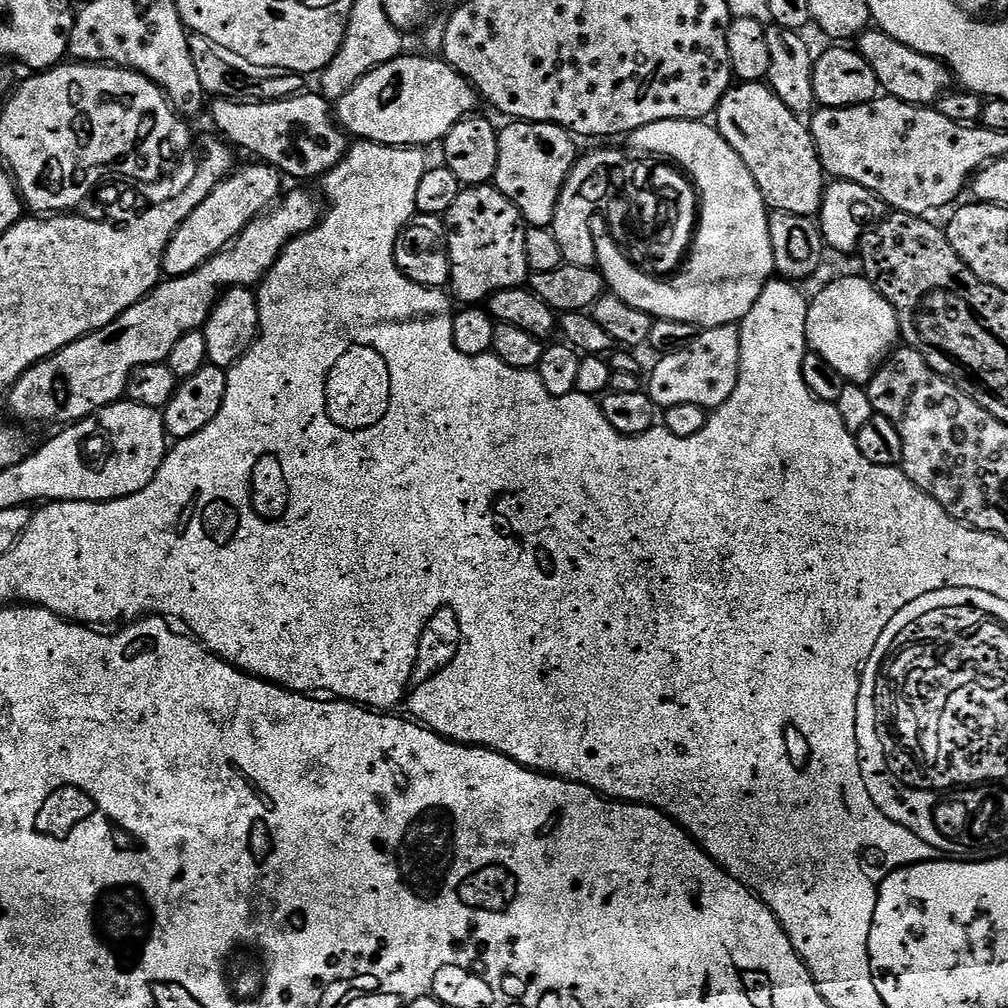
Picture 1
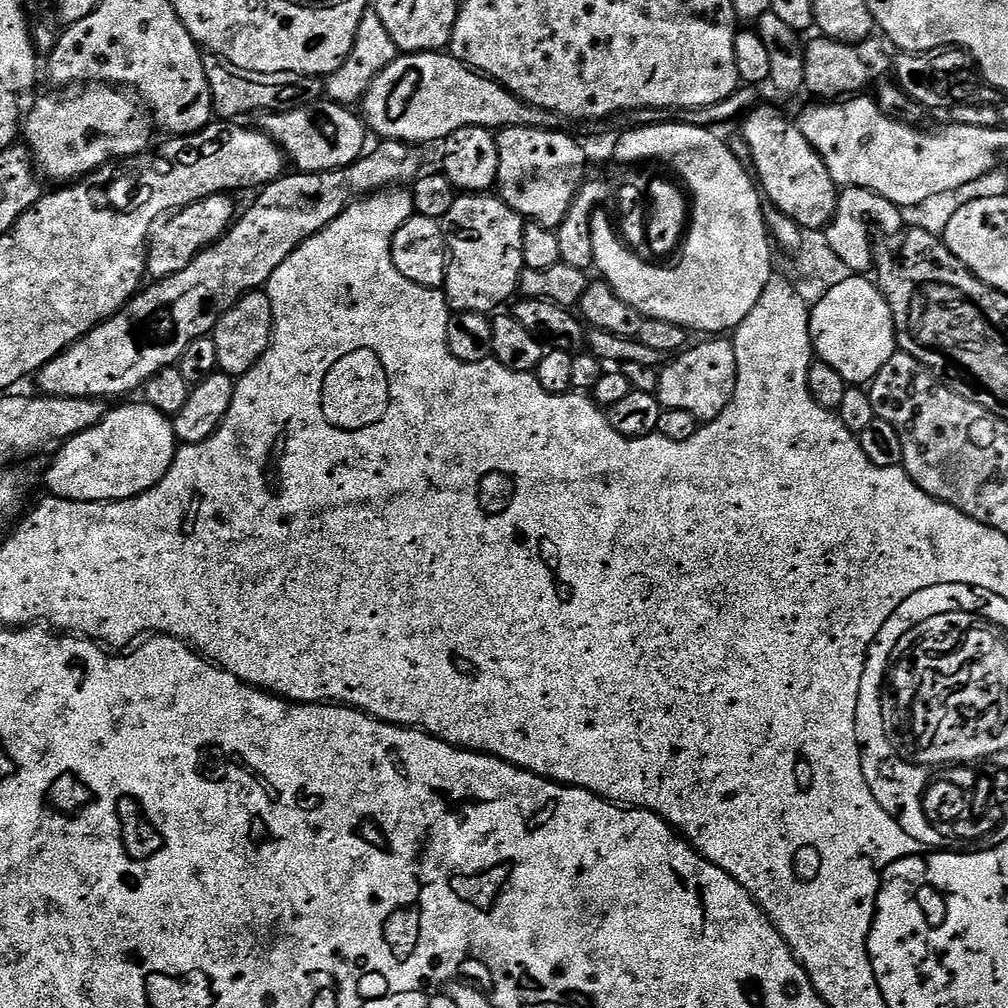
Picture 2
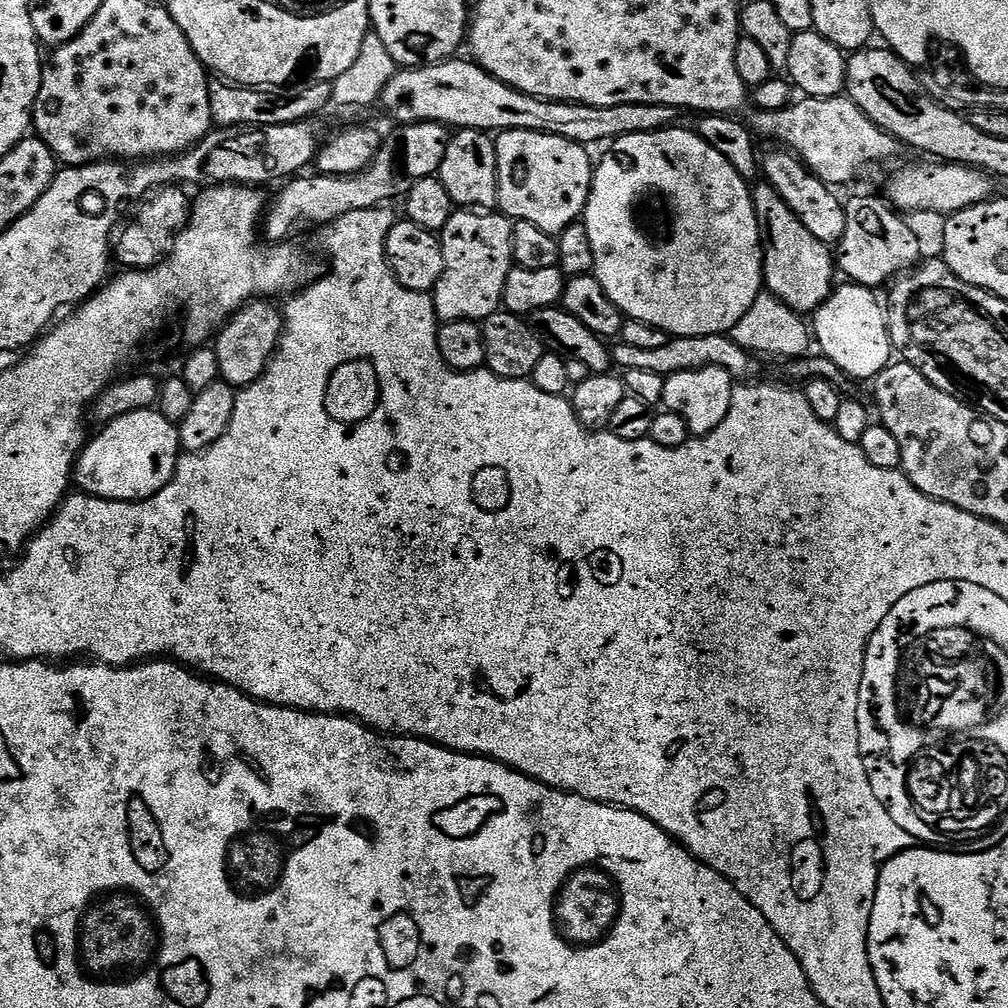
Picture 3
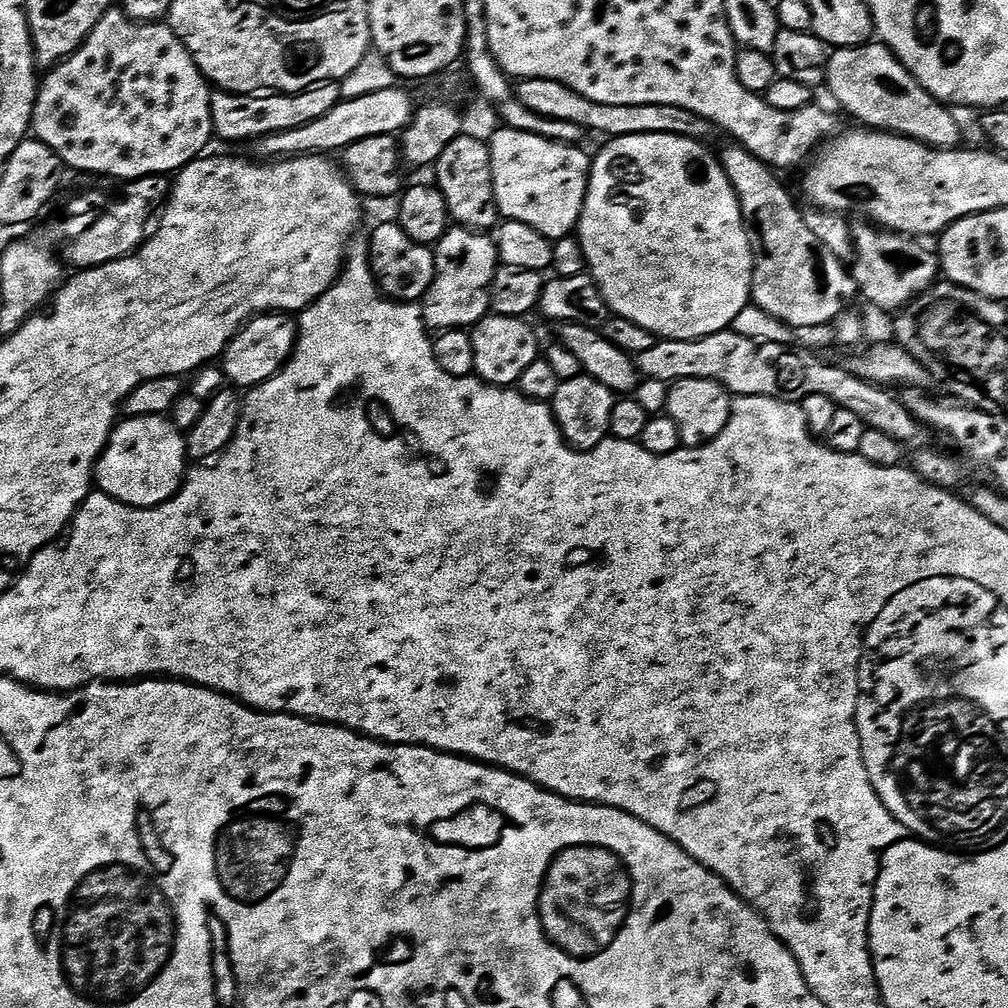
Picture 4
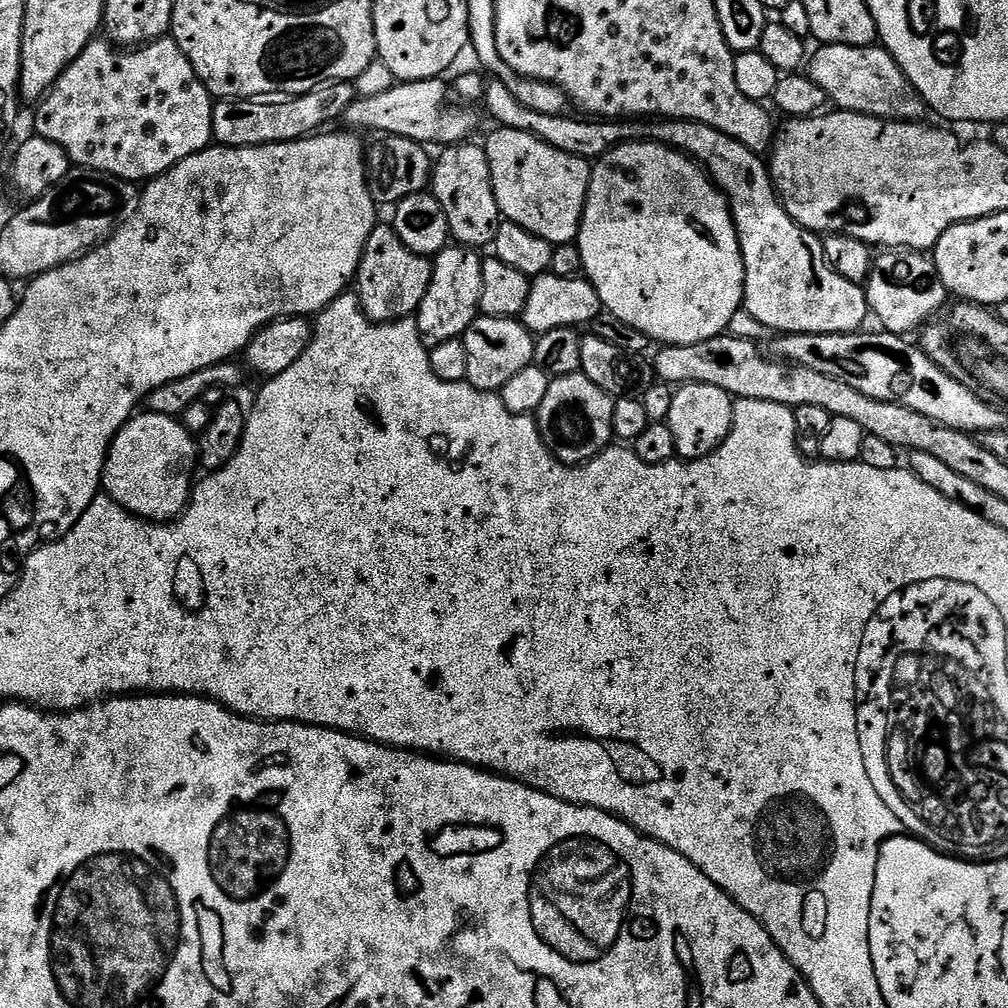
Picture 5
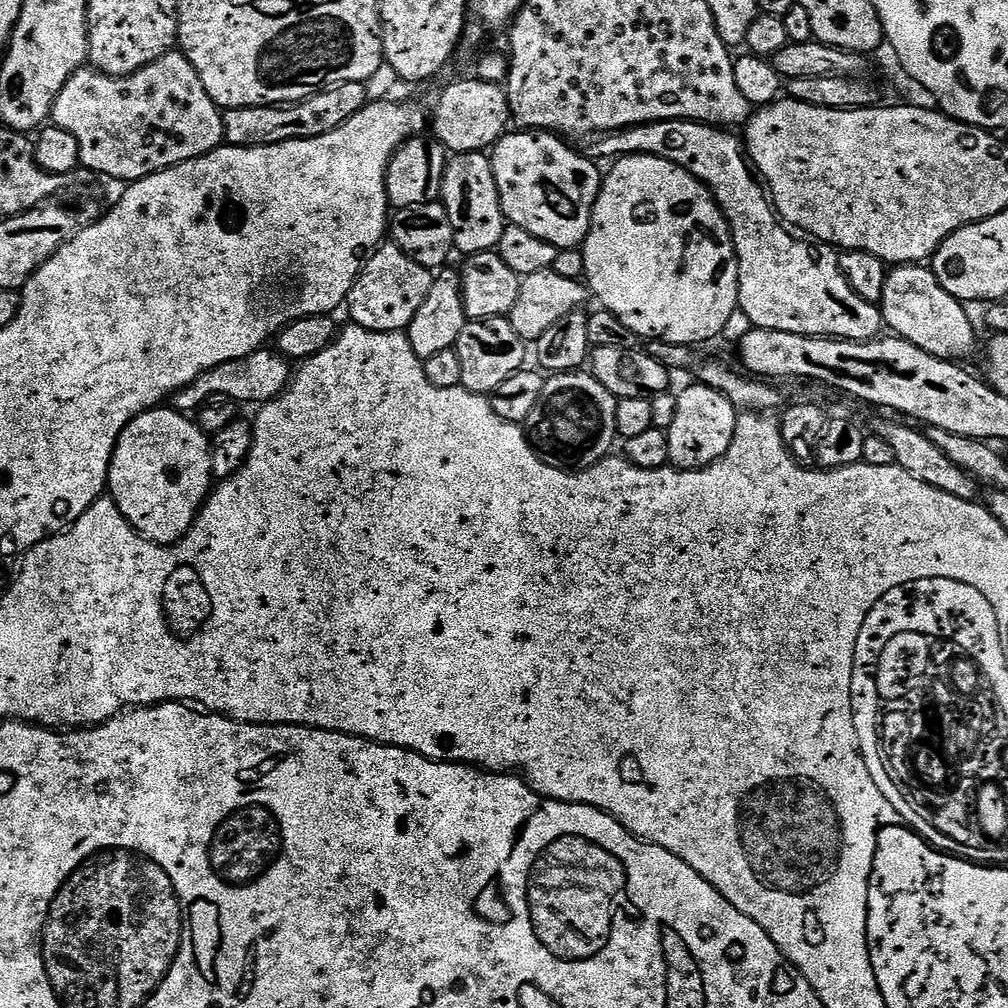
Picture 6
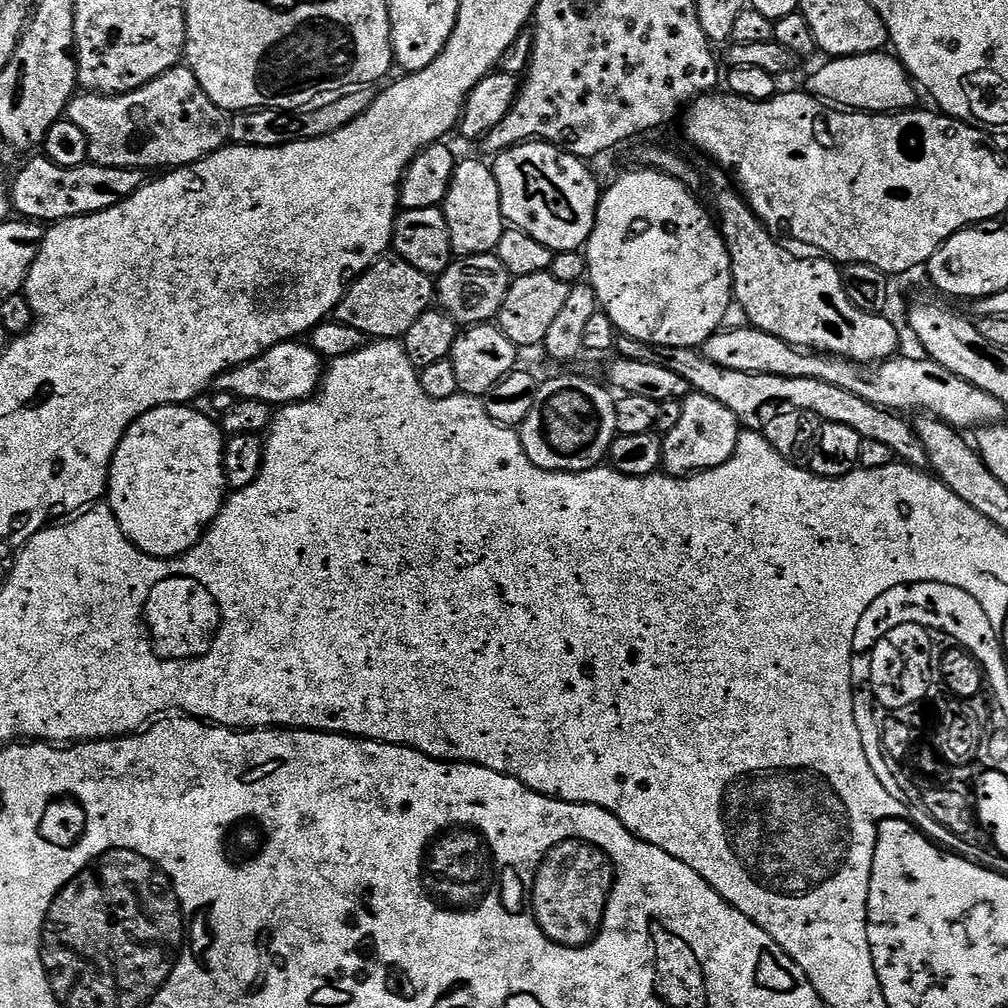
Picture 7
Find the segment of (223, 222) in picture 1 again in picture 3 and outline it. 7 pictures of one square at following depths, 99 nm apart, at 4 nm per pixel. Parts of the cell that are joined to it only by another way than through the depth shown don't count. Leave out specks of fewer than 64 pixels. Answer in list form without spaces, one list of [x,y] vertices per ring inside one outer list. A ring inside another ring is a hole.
[[[161,186],[147,197],[146,202],[141,203],[135,209],[136,221],[128,224],[124,228],[124,233],[120,236],[120,245],[115,245],[114,256],[120,259],[120,268],[124,270],[139,270],[141,268],[154,268],[165,256],[172,250],[172,242],[176,238],[177,232],[185,227],[188,222],[188,213],[190,211],[190,196],[184,192],[185,189],[180,186]]]

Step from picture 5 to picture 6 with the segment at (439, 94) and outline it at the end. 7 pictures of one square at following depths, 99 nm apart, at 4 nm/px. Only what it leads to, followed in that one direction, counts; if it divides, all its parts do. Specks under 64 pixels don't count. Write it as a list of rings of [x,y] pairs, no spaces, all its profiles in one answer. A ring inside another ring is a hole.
[[[475,78],[456,80],[440,92],[436,105],[432,108],[431,135],[439,140],[449,153],[484,152],[494,144],[492,124],[508,120],[508,93],[499,84],[482,82]]]

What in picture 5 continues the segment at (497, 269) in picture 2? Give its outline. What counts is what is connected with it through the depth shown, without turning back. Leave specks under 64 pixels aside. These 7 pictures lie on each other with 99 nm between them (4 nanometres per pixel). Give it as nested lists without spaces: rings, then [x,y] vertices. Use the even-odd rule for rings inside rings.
[[[449,246],[435,256],[430,290],[426,290],[426,298],[422,298],[420,309],[414,317],[422,342],[429,350],[441,342],[461,339],[477,316],[481,315],[483,265],[481,253],[467,246]]]

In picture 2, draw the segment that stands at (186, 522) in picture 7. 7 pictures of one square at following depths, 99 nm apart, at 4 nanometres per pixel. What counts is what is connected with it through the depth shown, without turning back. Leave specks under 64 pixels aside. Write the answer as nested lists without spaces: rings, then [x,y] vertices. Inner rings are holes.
[[[137,402],[128,404],[125,408],[113,407],[90,430],[82,430],[82,434],[71,436],[59,445],[56,457],[48,468],[48,489],[54,496],[60,496],[63,500],[77,500],[78,502],[94,502],[95,504],[107,504],[110,500],[129,500],[135,496],[141,496],[146,490],[150,490],[170,470],[170,466],[176,457],[178,441],[172,422],[169,417],[154,410],[149,404]]]

